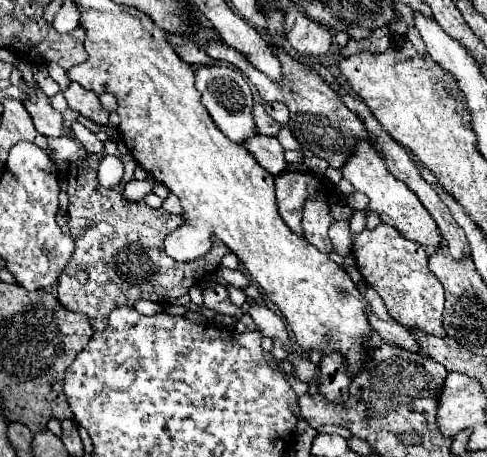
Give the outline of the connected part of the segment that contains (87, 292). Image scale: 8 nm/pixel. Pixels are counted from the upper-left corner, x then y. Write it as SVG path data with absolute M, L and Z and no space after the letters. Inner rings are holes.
M90 155L86 161L74 161L68 165L68 227L76 241L76 251L68 261L68 267L58 279L58 299L74 313L84 313L94 331L104 331L108 325L108 315L114 307L132 305L138 299L148 299L154 303L170 303L182 297L188 289L200 283L206 275L220 267L220 259L228 253L228 247L220 239L212 237L212 249L200 263L178 263L164 253L164 237L170 235L178 225L182 225L180 215L172 215L164 209L152 209L146 203L126 201L122 197L124 183L134 177L136 159L120 155L124 163L124 177L116 189L106 189L98 183L98 161ZM78 269L88 271L88 281L72 283Z

